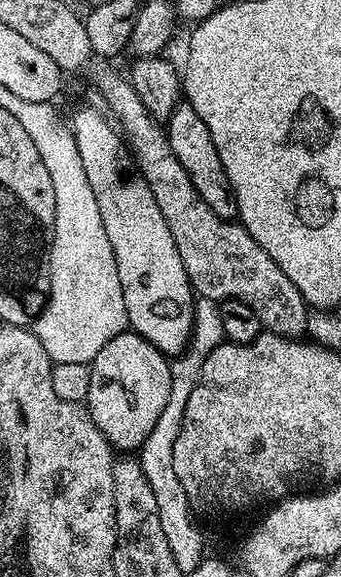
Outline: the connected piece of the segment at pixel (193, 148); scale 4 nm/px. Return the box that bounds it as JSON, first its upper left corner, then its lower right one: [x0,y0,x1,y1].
[165,103,238,221]

